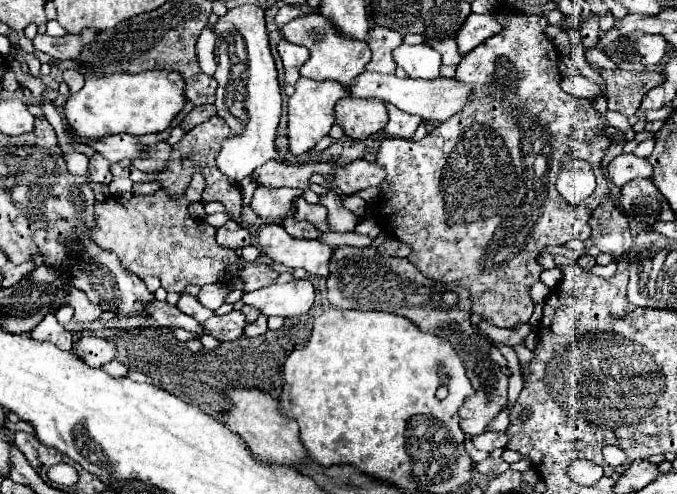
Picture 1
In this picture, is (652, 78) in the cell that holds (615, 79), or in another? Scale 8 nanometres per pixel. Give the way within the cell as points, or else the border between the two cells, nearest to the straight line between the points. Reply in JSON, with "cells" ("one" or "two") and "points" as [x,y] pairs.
{"cells":"one","points":[[633,80]]}

